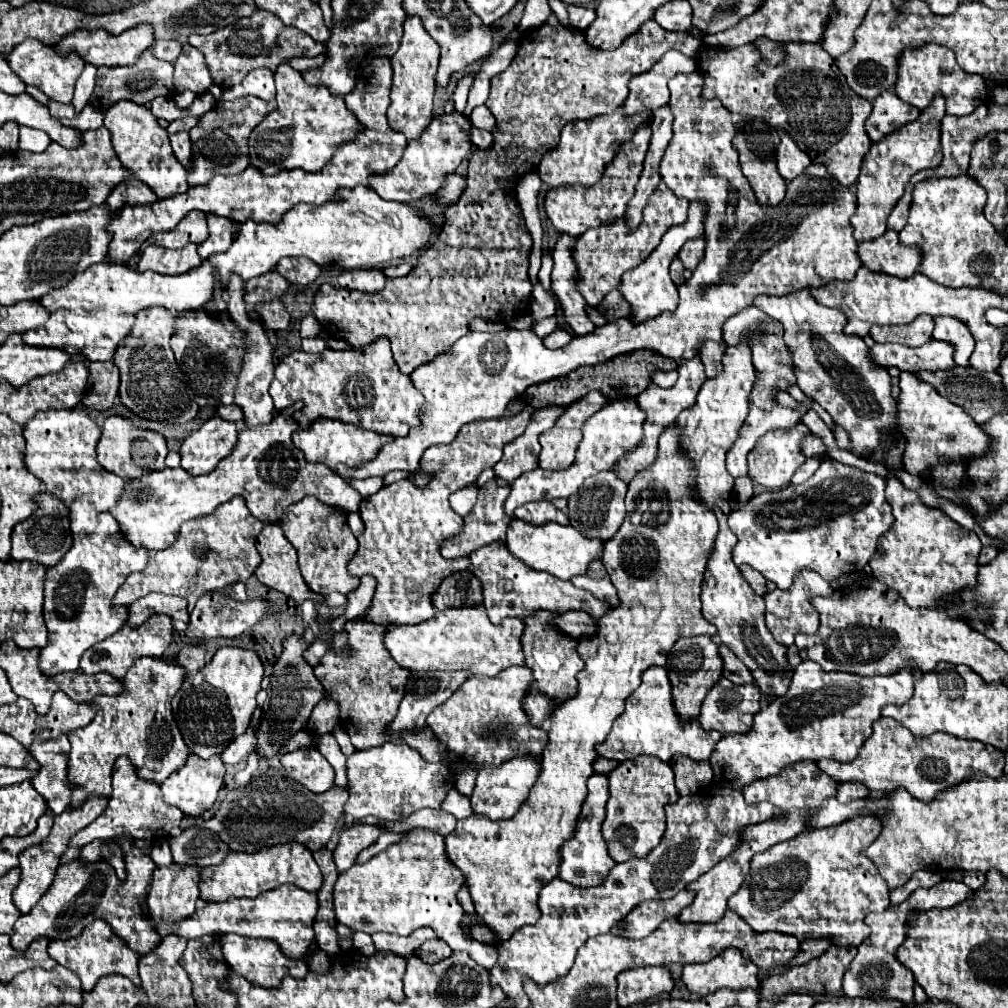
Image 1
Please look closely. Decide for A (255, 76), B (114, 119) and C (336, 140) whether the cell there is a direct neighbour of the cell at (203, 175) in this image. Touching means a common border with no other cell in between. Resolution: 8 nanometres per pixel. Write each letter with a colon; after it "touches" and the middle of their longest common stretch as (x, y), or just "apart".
A: touches (255, 96)
B: touches (186, 177)
C: touches (253, 129)

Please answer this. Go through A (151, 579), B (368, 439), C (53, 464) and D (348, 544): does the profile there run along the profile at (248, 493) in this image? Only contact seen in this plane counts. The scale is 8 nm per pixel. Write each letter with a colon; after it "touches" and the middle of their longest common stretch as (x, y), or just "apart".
A: touches (210, 514)
B: touches (304, 454)
C: touches (121, 497)
D: touches (303, 498)

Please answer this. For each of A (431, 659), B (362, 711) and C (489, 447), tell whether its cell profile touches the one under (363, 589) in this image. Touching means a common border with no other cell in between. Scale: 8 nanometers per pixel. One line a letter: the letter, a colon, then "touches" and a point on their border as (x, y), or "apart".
A: apart
B: touches (350, 619)
C: touches (373, 593)

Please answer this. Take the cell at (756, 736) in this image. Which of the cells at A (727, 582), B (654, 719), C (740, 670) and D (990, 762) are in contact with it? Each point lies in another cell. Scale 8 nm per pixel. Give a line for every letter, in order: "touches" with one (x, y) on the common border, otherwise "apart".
A: touches (786, 686)
B: touches (714, 748)
C: apart
D: touches (857, 753)

